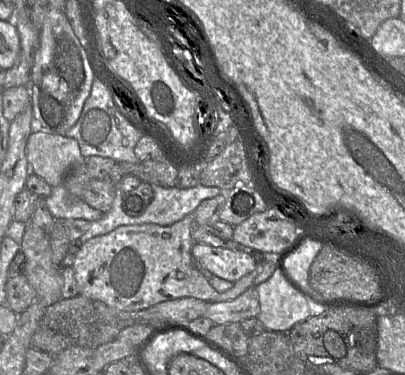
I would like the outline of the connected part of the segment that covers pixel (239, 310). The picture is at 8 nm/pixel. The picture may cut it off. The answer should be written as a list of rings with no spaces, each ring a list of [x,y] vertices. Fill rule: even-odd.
[[[252,286],[233,300],[207,302],[204,316],[215,324],[242,322],[247,318],[257,318],[260,313],[260,301],[257,286]]]

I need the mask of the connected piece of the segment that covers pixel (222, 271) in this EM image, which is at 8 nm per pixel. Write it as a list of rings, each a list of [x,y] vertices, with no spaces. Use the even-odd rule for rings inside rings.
[[[194,243],[192,255],[202,269],[231,282],[238,281],[256,268],[255,259],[245,251]]]

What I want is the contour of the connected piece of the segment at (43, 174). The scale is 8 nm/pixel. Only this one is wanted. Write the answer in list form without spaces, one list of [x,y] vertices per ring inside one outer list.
[[[41,130],[32,132],[28,139],[27,160],[30,173],[54,187],[63,184],[70,169],[85,158],[75,139]]]

